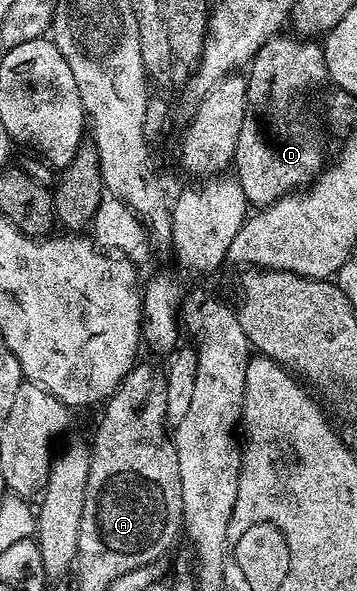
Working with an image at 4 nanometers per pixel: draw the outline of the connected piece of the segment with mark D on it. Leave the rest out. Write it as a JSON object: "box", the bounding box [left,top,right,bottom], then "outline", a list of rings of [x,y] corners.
{"box":[232,32,326,208],"outline":[[[285,32],[268,38],[247,66],[245,101],[252,105],[254,102],[261,110],[246,109],[232,169],[243,188],[246,203],[253,208],[267,208],[280,198],[308,187],[326,161],[324,136],[309,124],[300,110],[301,97],[321,77],[326,77],[325,50],[312,37],[297,37],[301,38],[292,38]]]}

